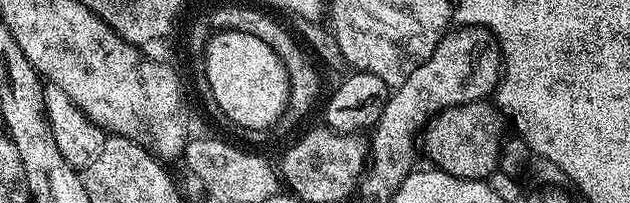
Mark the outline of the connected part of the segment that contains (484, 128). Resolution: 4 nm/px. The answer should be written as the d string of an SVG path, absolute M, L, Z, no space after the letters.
M490 100L452 106L437 114L424 132L424 144L435 167L450 175L483 181L499 169L504 143L504 118Z

